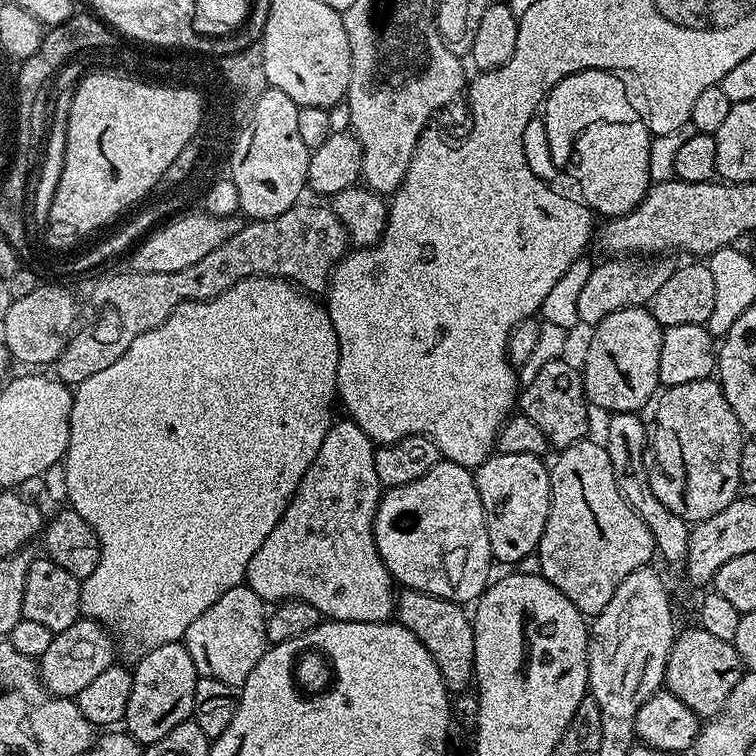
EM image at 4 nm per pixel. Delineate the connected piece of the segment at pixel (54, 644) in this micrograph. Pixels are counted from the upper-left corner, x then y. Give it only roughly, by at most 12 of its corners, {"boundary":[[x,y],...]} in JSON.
{"boundary":[[81,618],[38,657],[54,696],[76,697],[114,662],[114,640]]}

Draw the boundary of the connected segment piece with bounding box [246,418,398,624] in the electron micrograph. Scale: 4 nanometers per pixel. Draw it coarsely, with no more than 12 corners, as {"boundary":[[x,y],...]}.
{"boundary":[[337,419],[248,588],[391,621],[374,441]]}

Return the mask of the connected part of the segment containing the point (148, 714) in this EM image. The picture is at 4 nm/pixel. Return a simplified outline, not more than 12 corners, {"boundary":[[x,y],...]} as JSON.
{"boundary":[[180,642],[131,669],[123,723],[141,746],[191,717],[198,673]]}

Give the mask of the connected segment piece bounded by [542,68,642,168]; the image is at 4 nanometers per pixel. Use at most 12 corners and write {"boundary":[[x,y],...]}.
{"boundary":[[572,72],[542,105],[548,152],[573,163],[602,122],[642,119],[617,73]]}

